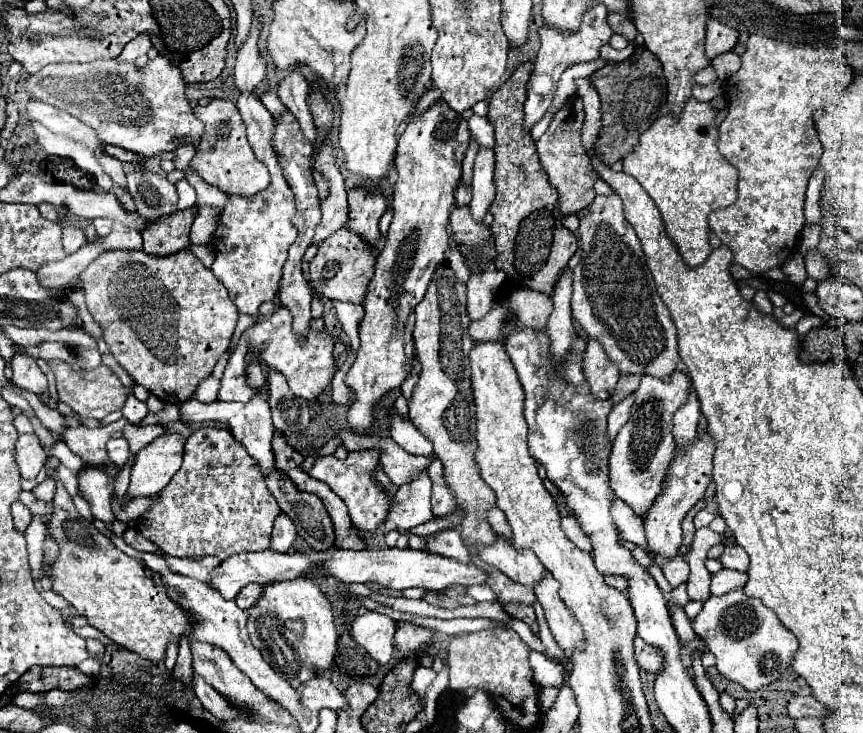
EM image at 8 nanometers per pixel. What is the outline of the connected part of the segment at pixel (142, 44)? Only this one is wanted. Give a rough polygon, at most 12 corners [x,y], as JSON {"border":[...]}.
{"border":[[138,35],[130,41],[118,61],[134,63],[150,49],[150,39]]}

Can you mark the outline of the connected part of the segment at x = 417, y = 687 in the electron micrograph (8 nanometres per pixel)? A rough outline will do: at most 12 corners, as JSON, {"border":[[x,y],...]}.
{"border":[[418,667],[412,681],[412,691],[424,699],[426,687],[436,673],[428,667]]}

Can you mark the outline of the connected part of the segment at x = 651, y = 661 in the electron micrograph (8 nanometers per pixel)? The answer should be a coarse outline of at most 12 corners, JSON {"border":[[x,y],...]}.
{"border":[[634,639],[640,669],[660,671],[660,653],[644,639]]}

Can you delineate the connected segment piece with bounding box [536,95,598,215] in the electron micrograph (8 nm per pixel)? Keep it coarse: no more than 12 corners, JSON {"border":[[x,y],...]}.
{"border":[[572,95],[536,141],[560,211],[596,197],[598,173],[582,145],[582,101]]}

